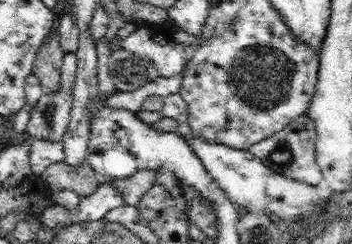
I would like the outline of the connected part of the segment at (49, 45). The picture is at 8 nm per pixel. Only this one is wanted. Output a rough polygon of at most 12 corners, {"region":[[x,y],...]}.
{"region":[[51,30],[36,52],[32,71],[42,91],[61,84],[63,49]]}

